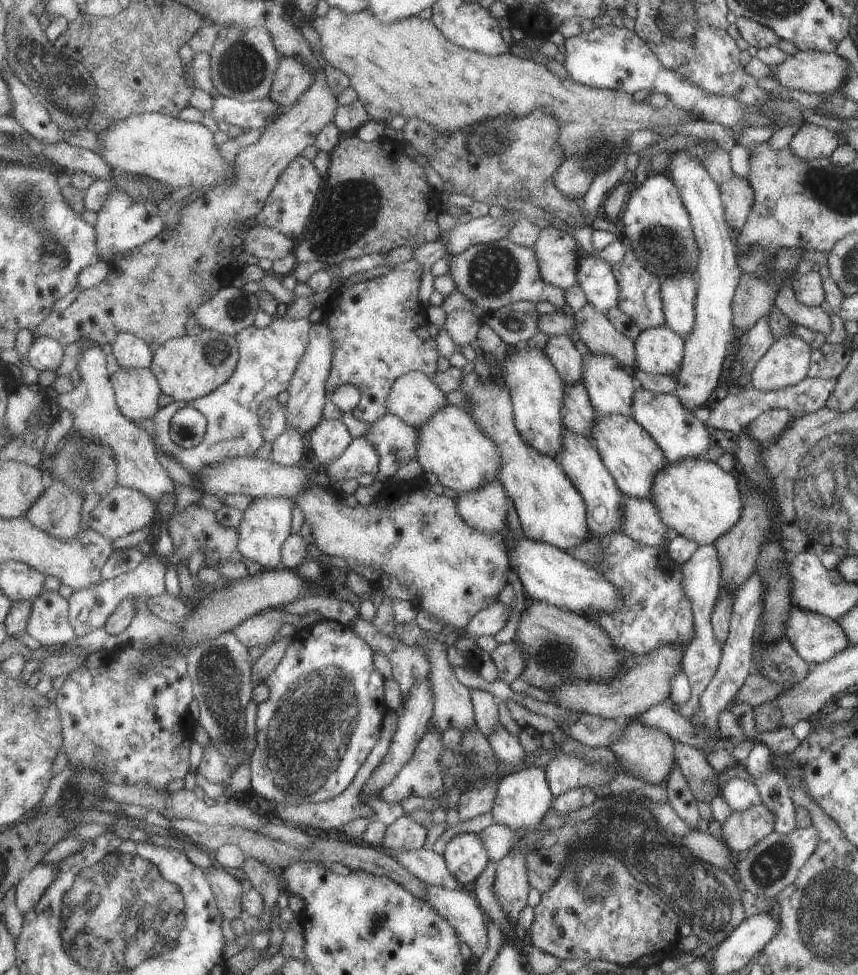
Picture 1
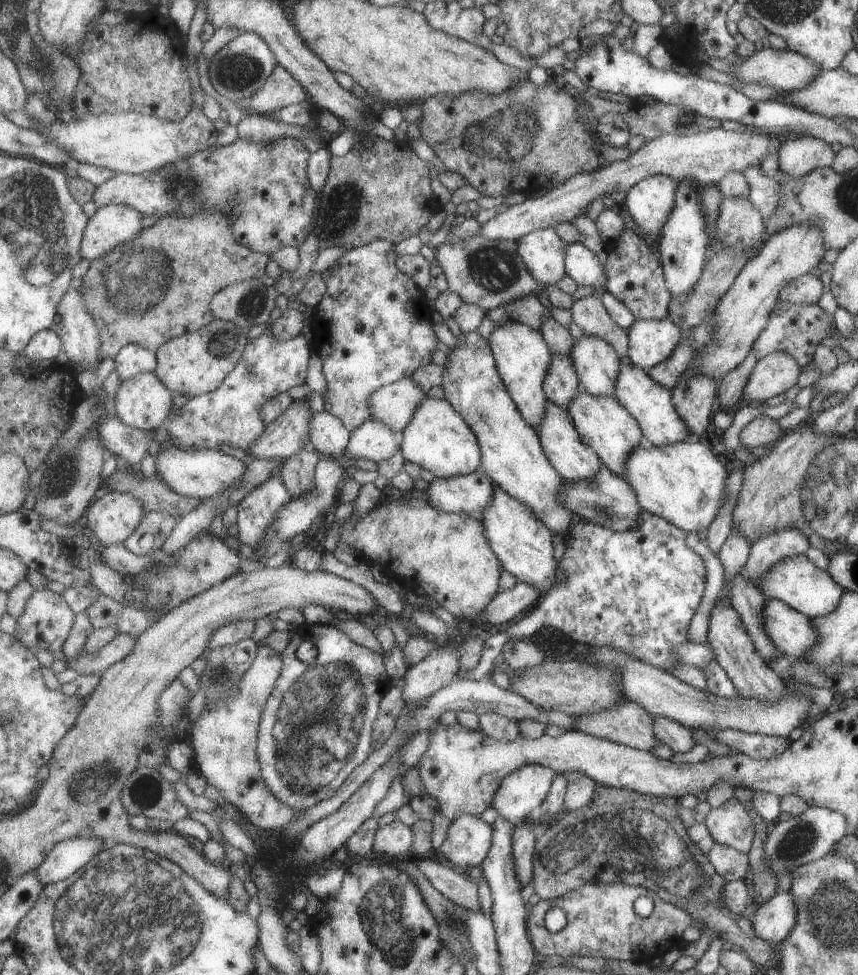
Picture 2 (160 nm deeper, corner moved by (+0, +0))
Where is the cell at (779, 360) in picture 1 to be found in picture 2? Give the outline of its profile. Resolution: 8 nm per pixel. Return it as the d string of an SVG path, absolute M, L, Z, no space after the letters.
M778 351L761 358L743 390L743 404L757 405L782 394L798 382L802 367L792 355Z

